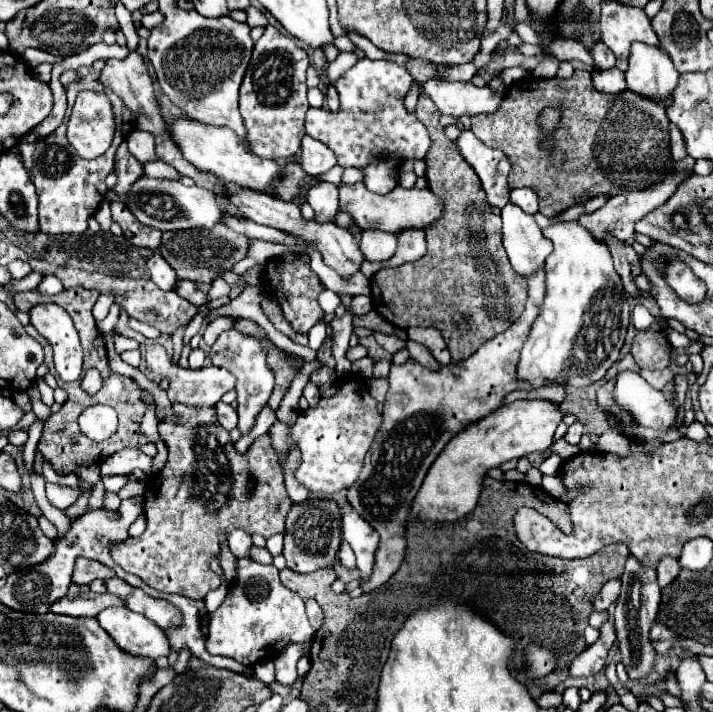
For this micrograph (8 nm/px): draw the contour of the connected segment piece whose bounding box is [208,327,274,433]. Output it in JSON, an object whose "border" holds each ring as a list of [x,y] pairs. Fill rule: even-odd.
{"border":[[[230,327],[228,331],[224,331],[216,339],[216,343],[210,349],[208,359],[212,361],[212,365],[224,367],[236,377],[238,427],[240,427],[242,433],[250,431],[250,427],[254,425],[254,417],[258,415],[262,405],[268,403],[268,399],[272,395],[272,389],[274,389],[274,375],[272,375],[272,369],[266,361],[266,349],[264,349],[262,341],[258,337],[248,337],[248,335],[240,333],[236,327]]]}

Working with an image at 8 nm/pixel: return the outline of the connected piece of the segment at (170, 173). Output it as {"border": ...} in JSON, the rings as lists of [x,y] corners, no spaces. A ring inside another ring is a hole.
{"border":[[[160,159],[144,163],[144,173],[150,177],[160,177],[160,179],[178,179],[178,181],[182,179],[182,175],[178,175],[176,169],[172,169],[168,163],[164,163]]]}

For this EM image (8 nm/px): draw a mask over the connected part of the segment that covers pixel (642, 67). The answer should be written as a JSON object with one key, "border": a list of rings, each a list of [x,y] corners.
{"border":[[[642,41],[632,45],[626,71],[628,89],[668,103],[670,93],[678,83],[678,75],[680,73],[674,69],[672,59],[660,47],[644,45]]]}

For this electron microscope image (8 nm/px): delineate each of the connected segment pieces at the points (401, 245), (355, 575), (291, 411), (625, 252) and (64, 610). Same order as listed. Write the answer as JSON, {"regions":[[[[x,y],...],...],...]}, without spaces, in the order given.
{"regions":[[[[406,229],[404,233],[396,233],[398,249],[392,259],[386,261],[386,265],[400,265],[408,261],[416,261],[426,253],[426,241],[424,231],[420,229]]],[[[336,561],[336,565],[332,565],[332,569],[336,571],[338,579],[340,579],[340,581],[344,581],[346,585],[348,585],[348,583],[352,583],[352,581],[356,581],[356,579],[360,579],[360,571],[358,571],[358,569],[344,569],[340,561]]],[[[318,359],[304,363],[304,367],[302,367],[300,373],[294,377],[288,393],[284,395],[284,399],[282,399],[282,403],[280,403],[278,411],[276,411],[278,421],[292,423],[292,421],[296,419],[296,415],[298,415],[298,399],[300,399],[300,395],[302,395],[302,389],[304,389],[304,385],[308,383],[308,377],[314,373],[314,369],[320,369],[320,367],[322,367],[322,363],[320,363]]],[[[608,237],[606,245],[610,247],[610,253],[612,253],[612,259],[614,259],[614,267],[616,267],[616,271],[622,277],[624,291],[628,295],[638,295],[640,291],[632,283],[632,277],[634,275],[640,275],[640,263],[638,263],[636,251],[632,249],[632,245],[622,243],[622,241],[616,241],[614,237]]],[[[82,593],[74,599],[64,597],[56,603],[52,603],[52,613],[60,613],[60,615],[70,615],[70,617],[96,617],[102,609],[106,607],[118,607],[124,605],[118,597],[114,597],[112,593]]]]}

